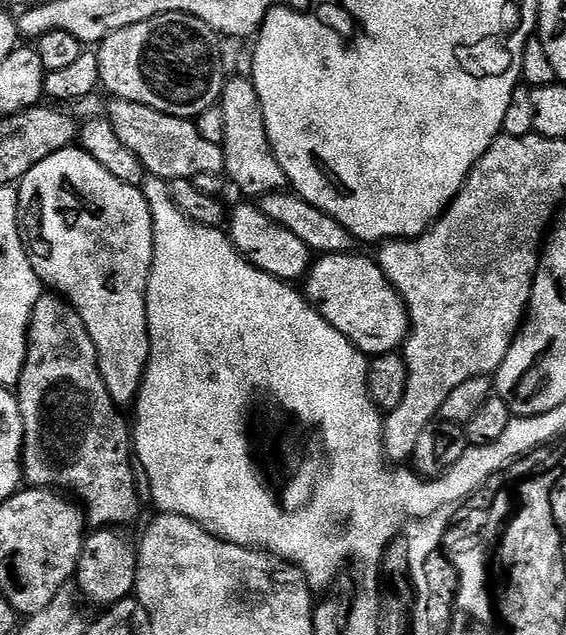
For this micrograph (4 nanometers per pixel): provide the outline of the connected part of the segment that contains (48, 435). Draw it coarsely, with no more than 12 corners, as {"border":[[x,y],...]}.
{"border":[[44,294],[22,479],[92,529],[139,516],[133,432],[74,306]]}

